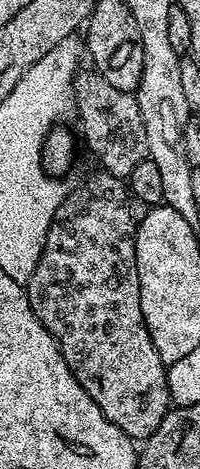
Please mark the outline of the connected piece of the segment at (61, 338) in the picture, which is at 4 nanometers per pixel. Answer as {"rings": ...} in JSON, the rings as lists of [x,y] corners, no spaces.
{"rings":[[[100,170],[99,175],[91,175],[79,188],[68,190],[67,196],[63,198],[63,203],[57,209],[57,213],[53,217],[53,221],[49,225],[49,231],[45,237],[45,245],[43,246],[43,252],[41,257],[37,261],[37,269],[33,269],[33,277],[25,284],[25,290],[27,293],[27,300],[29,305],[33,309],[35,316],[41,321],[41,325],[54,337],[57,341],[57,345],[61,349],[61,353],[65,357],[65,361],[69,365],[69,369],[73,373],[73,377],[77,377],[79,384],[85,389],[85,393],[89,393],[89,397],[93,397],[93,401],[101,409],[101,413],[105,417],[109,417],[109,421],[113,421],[113,425],[117,425],[117,429],[121,429],[128,435],[133,441],[145,441],[151,436],[157,429],[157,425],[161,425],[161,421],[165,417],[165,413],[172,406],[171,394],[167,388],[167,367],[161,361],[161,357],[157,357],[157,349],[153,349],[153,341],[149,337],[149,329],[145,329],[145,321],[143,320],[143,314],[141,313],[141,293],[139,292],[139,282],[137,281],[137,261],[135,260],[135,237],[133,234],[133,219],[131,223],[131,211],[127,208],[129,204],[129,188],[122,179],[118,179],[116,175],[110,175],[108,171]]]}

